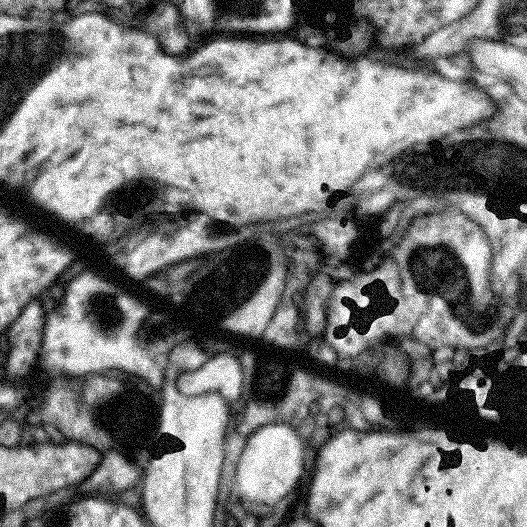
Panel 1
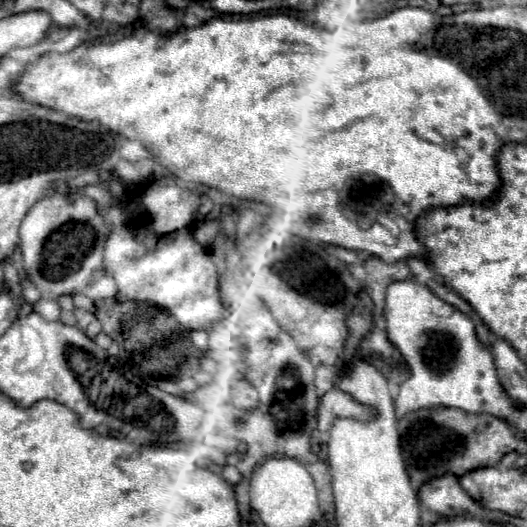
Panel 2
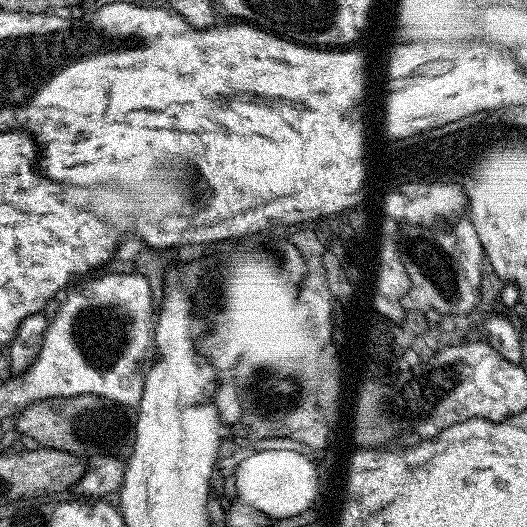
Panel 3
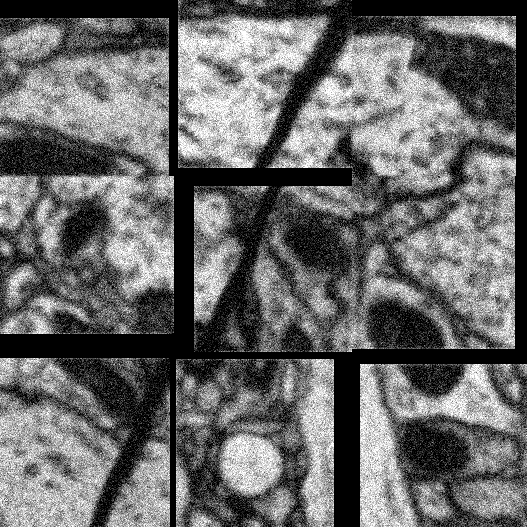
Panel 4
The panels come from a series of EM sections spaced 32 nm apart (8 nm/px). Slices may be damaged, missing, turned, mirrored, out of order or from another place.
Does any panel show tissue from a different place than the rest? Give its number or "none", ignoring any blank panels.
none

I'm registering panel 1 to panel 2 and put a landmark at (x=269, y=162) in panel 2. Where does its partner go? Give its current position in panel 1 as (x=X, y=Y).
(x=241, y=183)

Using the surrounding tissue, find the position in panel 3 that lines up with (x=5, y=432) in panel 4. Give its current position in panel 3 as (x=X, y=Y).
(x=524, y=447)

